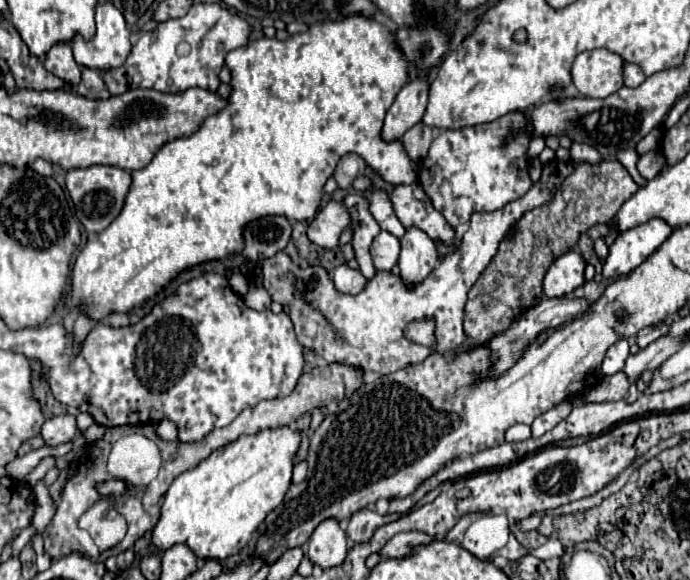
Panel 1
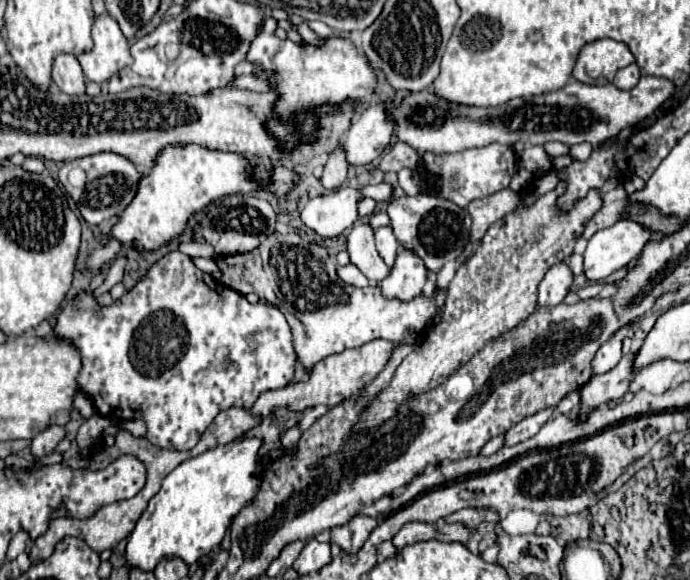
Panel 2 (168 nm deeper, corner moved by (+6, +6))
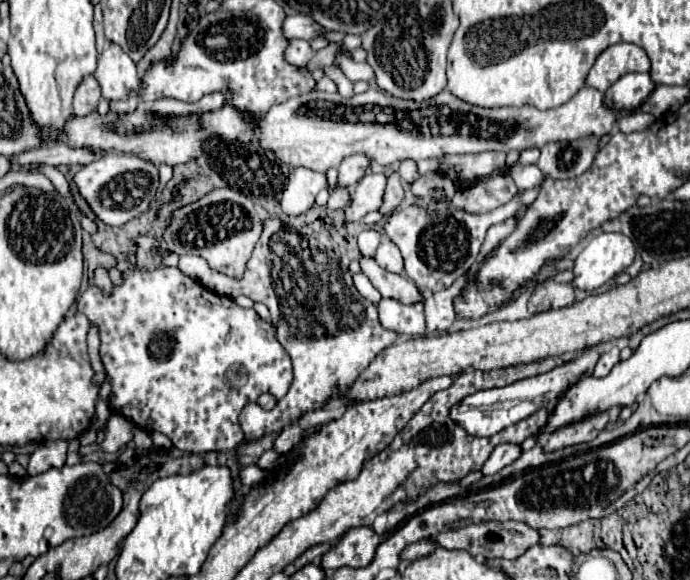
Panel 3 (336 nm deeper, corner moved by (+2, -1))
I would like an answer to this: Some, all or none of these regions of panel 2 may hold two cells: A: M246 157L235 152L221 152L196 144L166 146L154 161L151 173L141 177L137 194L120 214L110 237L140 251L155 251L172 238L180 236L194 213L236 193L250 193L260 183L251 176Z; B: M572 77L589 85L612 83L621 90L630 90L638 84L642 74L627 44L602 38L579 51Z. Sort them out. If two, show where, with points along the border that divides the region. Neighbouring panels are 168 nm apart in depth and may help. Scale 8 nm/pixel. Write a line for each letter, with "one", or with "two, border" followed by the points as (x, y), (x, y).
A: one
B: two, border (635, 63), (633, 62), (622, 67), (614, 75), (612, 83)

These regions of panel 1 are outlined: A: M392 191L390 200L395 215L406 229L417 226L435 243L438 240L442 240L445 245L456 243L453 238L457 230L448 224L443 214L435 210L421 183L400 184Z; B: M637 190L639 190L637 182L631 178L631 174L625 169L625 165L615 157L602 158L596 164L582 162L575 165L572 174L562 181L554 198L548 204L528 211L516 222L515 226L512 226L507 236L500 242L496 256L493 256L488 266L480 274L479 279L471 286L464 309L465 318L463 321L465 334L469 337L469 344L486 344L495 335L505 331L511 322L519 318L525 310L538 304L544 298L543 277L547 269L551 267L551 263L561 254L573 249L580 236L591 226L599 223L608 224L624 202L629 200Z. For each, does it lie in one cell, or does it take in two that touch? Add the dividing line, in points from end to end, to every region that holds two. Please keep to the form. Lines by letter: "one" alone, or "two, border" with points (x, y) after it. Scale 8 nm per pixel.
A: one
B: one

